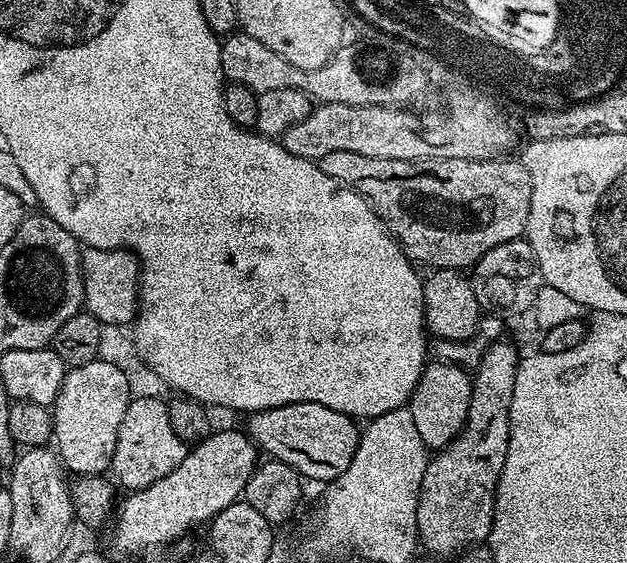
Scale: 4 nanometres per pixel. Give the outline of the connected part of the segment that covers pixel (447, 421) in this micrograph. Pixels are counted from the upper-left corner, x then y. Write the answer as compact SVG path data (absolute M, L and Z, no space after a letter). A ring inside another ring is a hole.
M431 360L424 366L415 391L411 393L409 409L413 424L428 451L444 450L463 431L463 425L469 416L472 381L472 375L468 371L466 374L461 367L454 366L451 362Z

